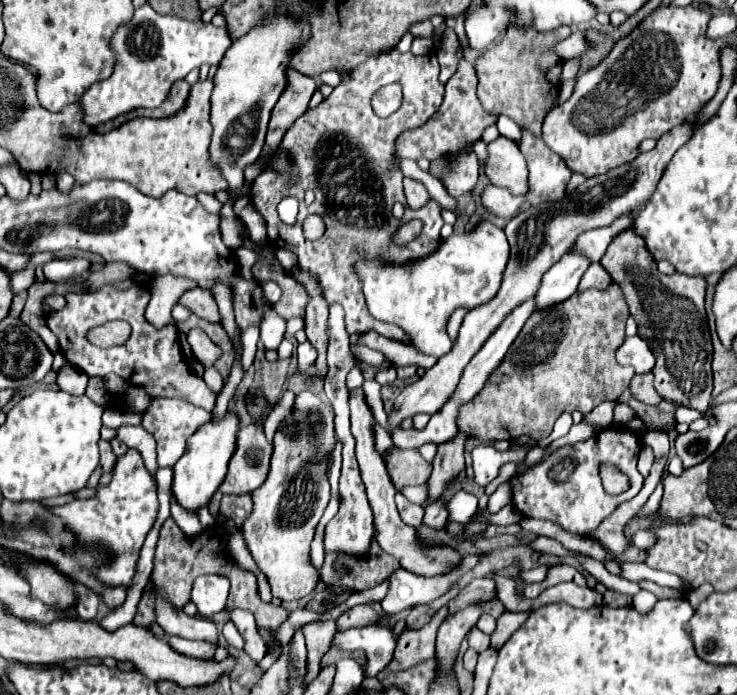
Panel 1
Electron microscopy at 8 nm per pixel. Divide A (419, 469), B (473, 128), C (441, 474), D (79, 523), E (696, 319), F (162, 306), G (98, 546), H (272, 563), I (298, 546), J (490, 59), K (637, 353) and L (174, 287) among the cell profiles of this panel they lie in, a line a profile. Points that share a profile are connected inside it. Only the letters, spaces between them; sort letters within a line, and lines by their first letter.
A
B
C
D G
E
F L
H I
J
K

